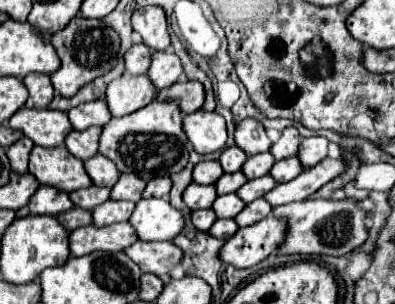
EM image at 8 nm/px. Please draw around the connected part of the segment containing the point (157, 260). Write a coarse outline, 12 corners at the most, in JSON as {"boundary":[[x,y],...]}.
{"boundary":[[135,241],[125,255],[143,273],[167,275],[183,251],[171,243]]}

